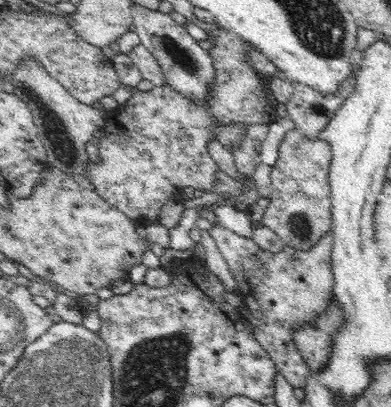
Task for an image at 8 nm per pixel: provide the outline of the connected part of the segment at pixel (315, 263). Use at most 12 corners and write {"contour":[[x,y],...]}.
{"contour":[[220,223],[253,335],[290,385],[293,331],[328,305],[332,236],[272,253]]}

